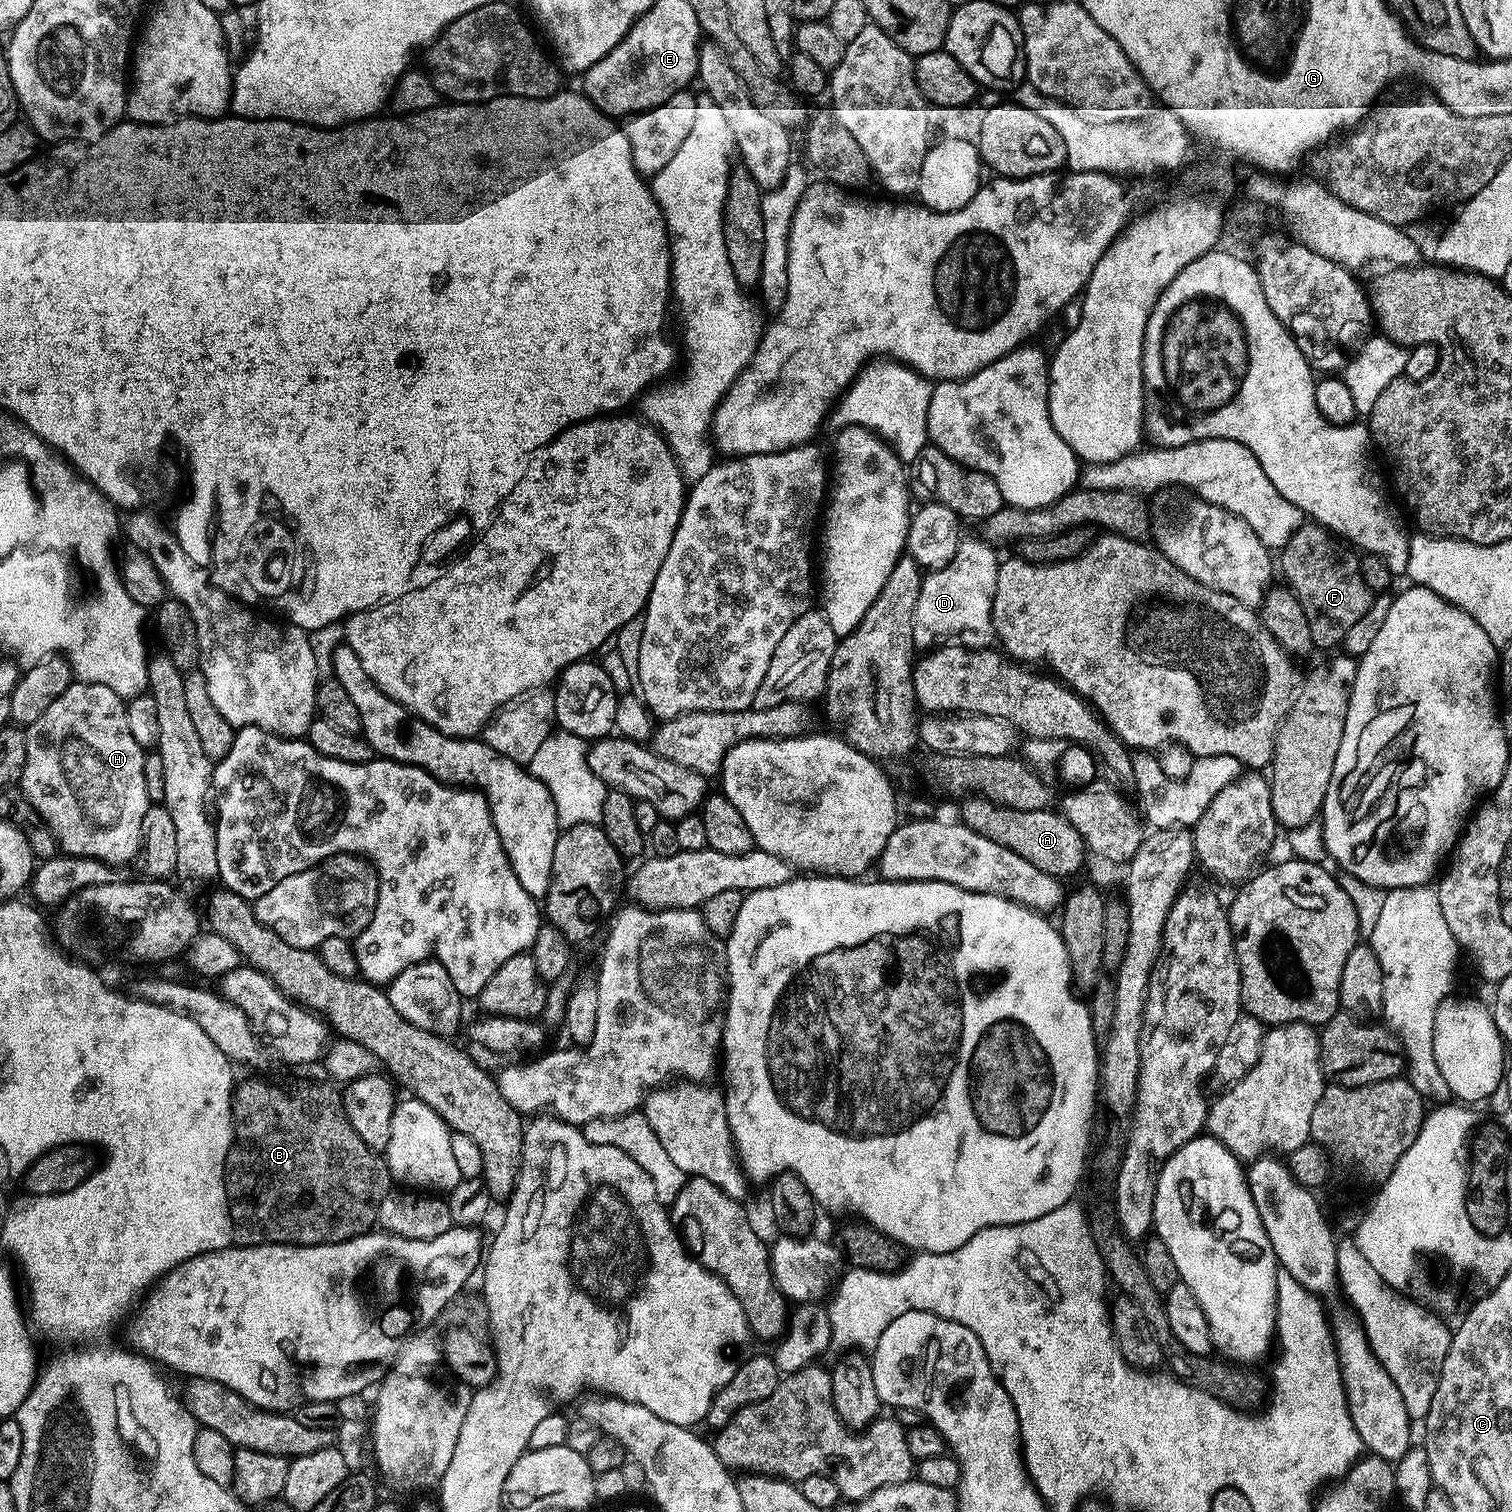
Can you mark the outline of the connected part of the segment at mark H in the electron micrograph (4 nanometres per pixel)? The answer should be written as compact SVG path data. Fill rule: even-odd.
M73 682L69 688L61 694L60 697L55 698L54 702L50 706L46 707L42 715L36 719L33 724L27 725L24 732L24 742L22 745L22 751L24 751L24 769L20 772L20 781L18 781L18 787L23 792L30 803L34 806L37 817L40 820L48 816L48 819L43 823L56 824L56 831L52 833L55 842L60 843L59 851L69 856L89 856L91 860L100 860L104 864L109 866L117 866L116 864L124 864L127 860L132 860L141 855L142 845L146 835L146 821L148 818L148 809L150 807L150 801L148 798L148 773L146 771L146 748L140 745L134 740L132 734L130 734L130 727L127 721L127 710L125 708L125 701L120 698L118 694L114 694L114 691L104 685L94 684L81 684ZM82 806L98 806L98 812L102 816L102 810L100 806L106 806L106 812L108 812L108 806L116 806L112 808L114 814L116 814L116 826L114 828L102 828L100 822L90 822L84 824L84 812L82 812Z

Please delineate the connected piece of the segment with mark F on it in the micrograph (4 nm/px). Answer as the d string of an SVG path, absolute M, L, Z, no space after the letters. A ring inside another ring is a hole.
M1308 522L1297 528L1294 535L1278 552L1280 572L1284 575L1283 583L1301 603L1302 612L1306 616L1306 622L1309 623L1310 638L1317 649L1319 647L1328 648L1331 644L1339 645L1350 630L1350 626L1354 626L1354 622L1358 622L1358 618L1367 614L1374 599L1372 589L1366 586L1362 578L1357 557L1355 555L1347 556L1339 546L1341 547L1325 529Z

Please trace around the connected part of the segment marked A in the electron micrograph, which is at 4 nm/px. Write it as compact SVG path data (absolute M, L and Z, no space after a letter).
M975 794L963 797L959 804L959 823L999 846L1008 847L1014 854L1021 855L1046 874L1066 878L1074 875L1084 864L1084 839L1059 811L1010 809L1006 805L995 804L986 797Z

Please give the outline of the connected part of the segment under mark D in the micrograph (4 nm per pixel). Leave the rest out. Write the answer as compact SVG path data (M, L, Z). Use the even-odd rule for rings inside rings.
M963 537L951 562L942 569L929 571L921 579L911 626L915 649L931 649L939 638L959 638L958 642L968 650L984 650L993 645L992 605L988 596L994 598L996 589L997 549L974 538Z

